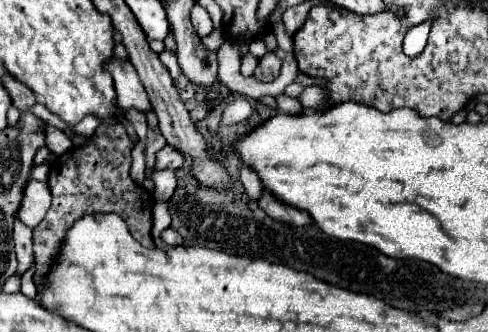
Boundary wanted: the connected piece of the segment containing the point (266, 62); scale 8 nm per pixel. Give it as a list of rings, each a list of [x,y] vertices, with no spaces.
[[[268,53],[264,55],[260,61],[258,61],[258,67],[254,71],[254,77],[258,81],[274,81],[280,73],[281,62],[274,53]]]

